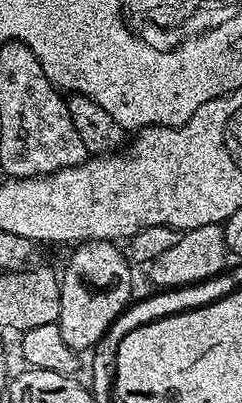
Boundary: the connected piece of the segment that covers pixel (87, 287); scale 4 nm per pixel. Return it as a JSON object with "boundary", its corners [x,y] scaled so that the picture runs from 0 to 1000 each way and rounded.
{"boundary":[[[434,591],[331,600],[298,618],[310,623],[298,625],[277,663],[252,670],[252,774],[240,804],[269,854],[285,854],[285,864],[314,873],[360,873],[388,864],[434,834],[479,784],[525,767],[545,747],[545,653],[529,633],[512,623],[508,633],[475,610],[488,608],[471,598]]]}

